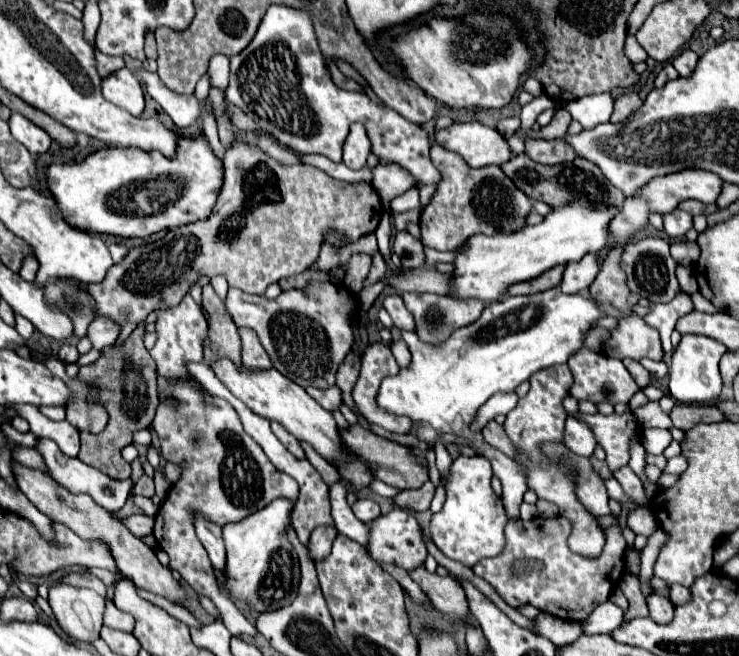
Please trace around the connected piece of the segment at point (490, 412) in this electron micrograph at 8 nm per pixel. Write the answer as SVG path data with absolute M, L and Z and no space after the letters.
M493 394L479 410L477 420L473 422L473 430L481 430L489 420L493 420L497 414L507 414L517 406L517 394Z

